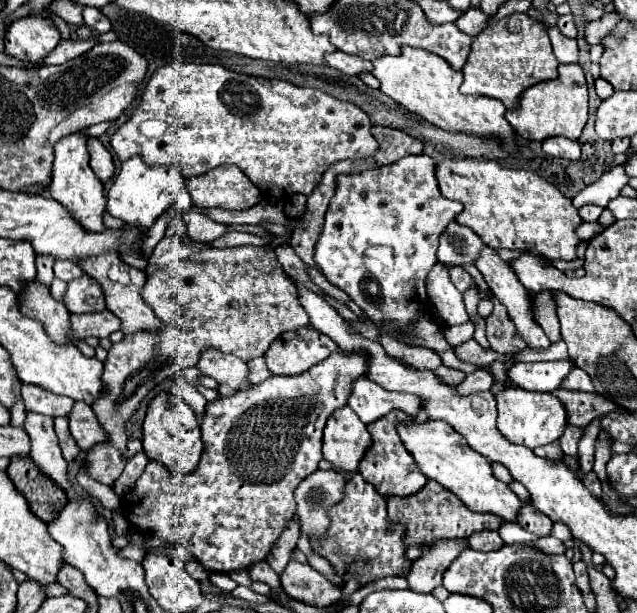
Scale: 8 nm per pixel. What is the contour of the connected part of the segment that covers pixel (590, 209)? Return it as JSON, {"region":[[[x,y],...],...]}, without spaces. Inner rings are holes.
{"region":[[[584,205],[584,207],[580,209],[580,217],[582,217],[582,221],[598,221],[598,217],[600,217],[602,211],[604,211],[602,207],[596,207],[596,205]]]}

